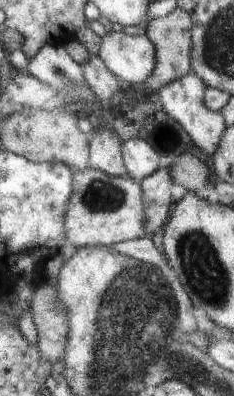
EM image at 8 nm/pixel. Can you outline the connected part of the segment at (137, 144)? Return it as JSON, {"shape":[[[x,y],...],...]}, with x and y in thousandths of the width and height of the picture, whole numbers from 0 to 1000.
{"shape":[[[598,348],[538,354],[526,399],[543,444],[577,457],[620,455],[688,424],[684,394],[624,354]]]}

